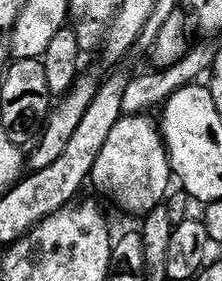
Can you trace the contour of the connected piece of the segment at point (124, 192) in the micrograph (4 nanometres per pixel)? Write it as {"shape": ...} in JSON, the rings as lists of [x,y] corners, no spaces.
{"shape":[[[145,113],[125,114],[117,120],[110,133],[106,136],[106,141],[102,144],[102,149],[98,152],[98,157],[91,165],[89,183],[98,189],[110,194],[113,200],[120,204],[128,212],[138,212],[144,214],[159,205],[169,193],[172,184],[171,166],[168,160],[168,152],[164,146],[164,139],[157,123],[148,118]]]}

